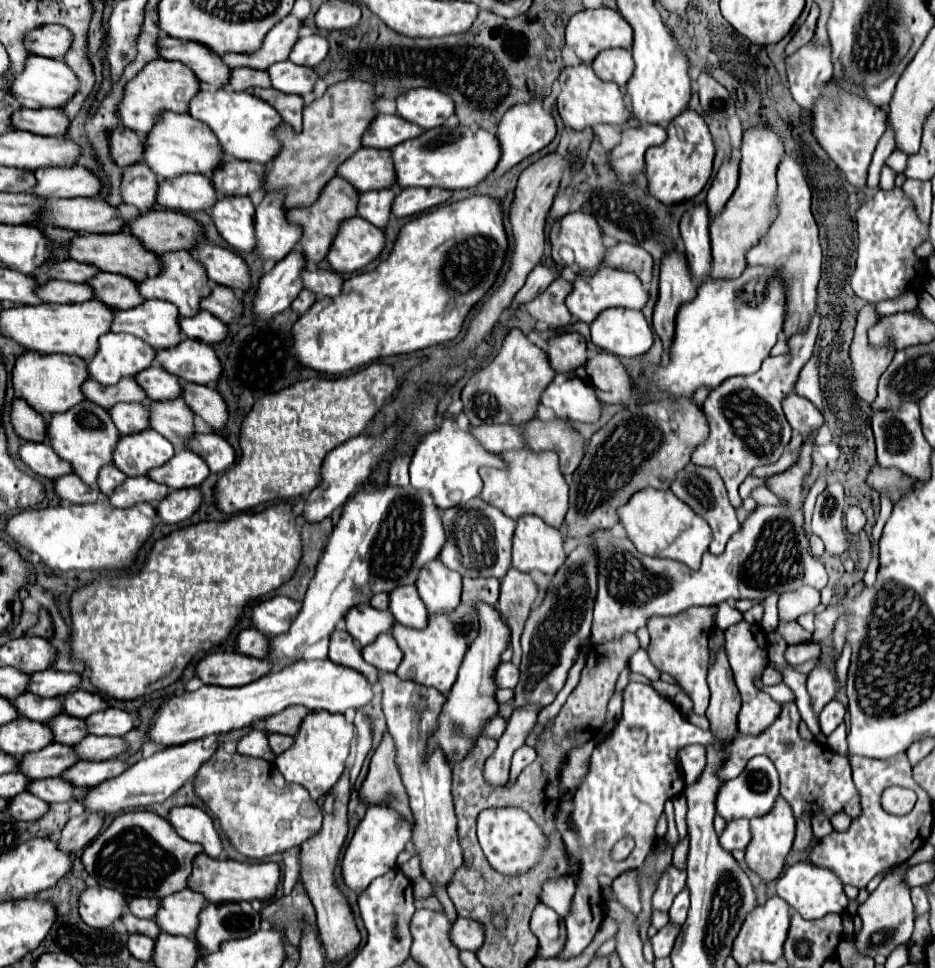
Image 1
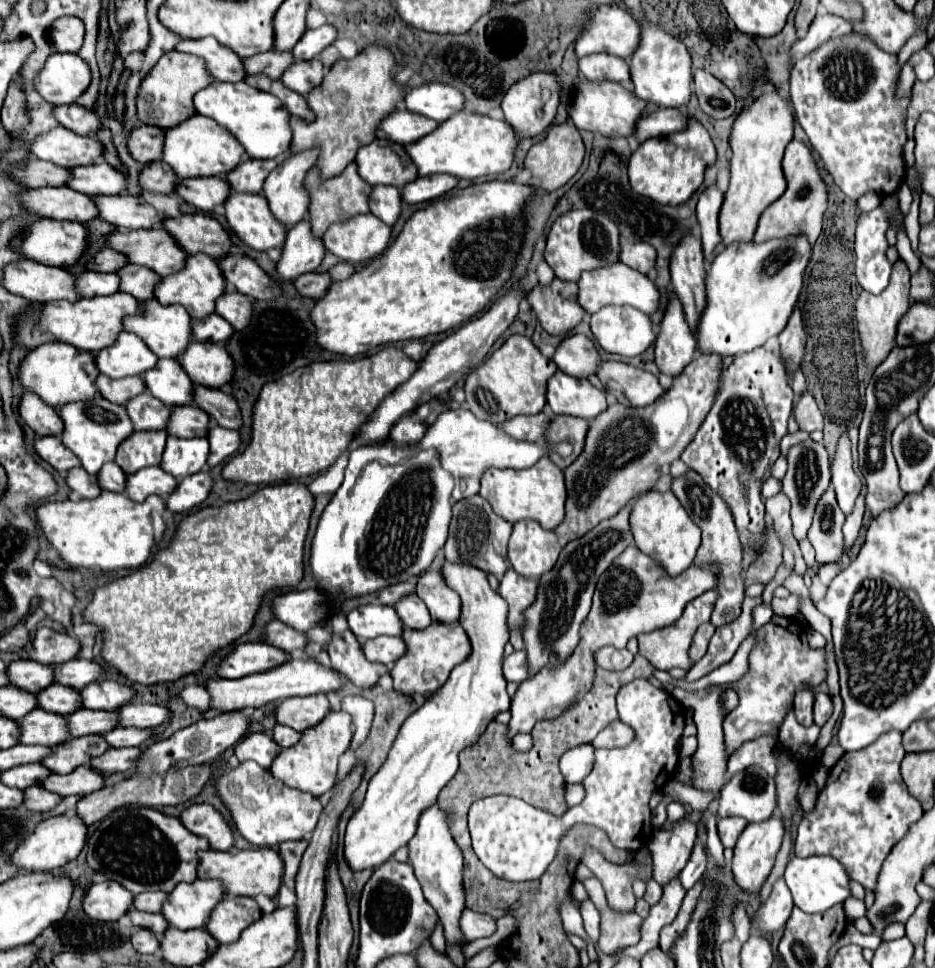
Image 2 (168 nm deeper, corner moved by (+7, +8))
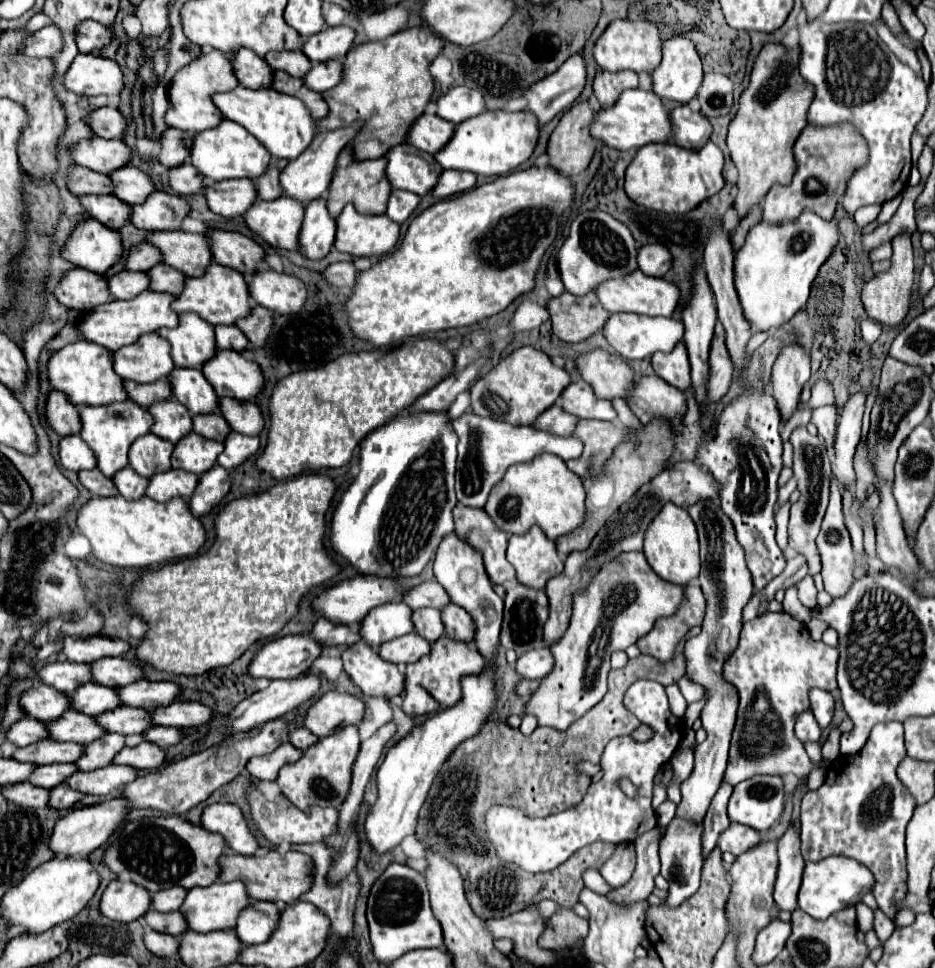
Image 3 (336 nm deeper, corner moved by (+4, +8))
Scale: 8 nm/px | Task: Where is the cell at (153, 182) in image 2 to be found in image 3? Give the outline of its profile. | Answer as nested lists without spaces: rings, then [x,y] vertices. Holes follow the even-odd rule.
[[[185,162],[169,170],[169,186],[175,194],[189,196],[189,194],[201,192],[205,182],[201,180],[201,176],[197,176],[197,170],[189,162]]]

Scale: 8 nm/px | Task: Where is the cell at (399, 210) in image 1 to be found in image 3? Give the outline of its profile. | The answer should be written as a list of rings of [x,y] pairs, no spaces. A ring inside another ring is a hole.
[[[445,170],[437,184],[433,186],[433,190],[429,192],[431,196],[435,198],[449,198],[453,194],[459,194],[459,192],[467,192],[475,186],[475,180],[477,176],[471,174],[471,172],[459,172],[459,170]]]

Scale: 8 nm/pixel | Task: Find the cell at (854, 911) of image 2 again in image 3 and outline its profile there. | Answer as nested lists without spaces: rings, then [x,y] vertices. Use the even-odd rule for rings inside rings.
[[[859,902],[857,906],[857,926],[861,932],[867,932],[873,928],[873,910],[869,906],[865,906],[863,902]]]

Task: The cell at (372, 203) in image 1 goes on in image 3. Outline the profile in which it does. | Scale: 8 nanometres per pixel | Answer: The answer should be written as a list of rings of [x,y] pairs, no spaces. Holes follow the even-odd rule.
[[[393,190],[391,196],[389,196],[385,214],[393,222],[401,224],[401,222],[405,222],[411,216],[411,212],[417,208],[417,204],[419,204],[419,196],[417,194],[407,192],[407,190]]]

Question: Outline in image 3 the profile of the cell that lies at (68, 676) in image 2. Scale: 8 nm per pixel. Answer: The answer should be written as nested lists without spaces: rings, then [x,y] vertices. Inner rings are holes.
[[[121,656],[119,658],[101,658],[91,664],[91,678],[93,678],[93,682],[97,682],[101,686],[117,688],[117,686],[131,684],[133,680],[141,680],[143,672],[141,672],[141,668],[133,666],[129,660],[125,660]]]

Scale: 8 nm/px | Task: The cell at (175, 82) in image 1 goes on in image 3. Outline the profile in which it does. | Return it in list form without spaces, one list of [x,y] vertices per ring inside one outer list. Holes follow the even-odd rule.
[[[213,50],[209,54],[201,54],[199,58],[195,58],[193,62],[189,62],[181,70],[177,70],[177,74],[173,76],[173,80],[169,84],[169,108],[165,112],[165,122],[177,130],[185,130],[191,134],[201,132],[205,128],[213,128],[217,122],[223,120],[223,116],[213,106],[211,94],[225,92],[229,88],[235,88],[237,84],[239,82],[233,76],[229,58],[223,52]]]

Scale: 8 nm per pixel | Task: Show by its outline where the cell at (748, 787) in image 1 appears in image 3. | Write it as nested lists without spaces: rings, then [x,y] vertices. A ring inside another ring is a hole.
[[[753,776],[739,782],[729,798],[729,818],[759,832],[769,830],[783,812],[781,776]]]

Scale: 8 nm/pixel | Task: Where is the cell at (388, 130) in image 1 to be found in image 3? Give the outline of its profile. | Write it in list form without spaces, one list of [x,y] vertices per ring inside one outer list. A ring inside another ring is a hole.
[[[421,114],[407,130],[405,142],[415,146],[417,150],[435,154],[441,146],[449,142],[453,136],[455,124],[449,124],[447,120],[441,120],[435,114]]]

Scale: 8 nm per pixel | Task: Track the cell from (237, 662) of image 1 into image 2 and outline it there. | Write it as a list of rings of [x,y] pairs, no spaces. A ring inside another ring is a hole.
[[[246,642],[222,660],[218,674],[222,678],[242,678],[274,668],[274,664],[282,664],[282,660],[290,660],[290,654],[266,642]]]

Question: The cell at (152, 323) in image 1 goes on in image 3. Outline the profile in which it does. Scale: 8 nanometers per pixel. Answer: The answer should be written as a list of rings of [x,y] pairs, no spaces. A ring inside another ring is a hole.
[[[195,312],[179,314],[177,328],[161,328],[157,334],[171,344],[171,358],[175,366],[199,366],[217,350],[213,340],[213,326],[201,320]]]

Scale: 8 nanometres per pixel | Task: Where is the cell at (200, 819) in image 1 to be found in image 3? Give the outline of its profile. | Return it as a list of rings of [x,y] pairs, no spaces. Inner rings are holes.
[[[235,804],[207,806],[201,814],[201,826],[221,834],[235,854],[255,854],[257,850],[257,840],[249,832],[245,818]]]

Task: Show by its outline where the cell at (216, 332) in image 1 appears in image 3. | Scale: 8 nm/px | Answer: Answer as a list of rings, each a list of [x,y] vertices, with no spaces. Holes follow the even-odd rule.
[[[215,326],[215,342],[217,342],[217,348],[221,350],[225,348],[225,350],[237,350],[237,352],[243,352],[249,344],[245,334],[237,326]]]

